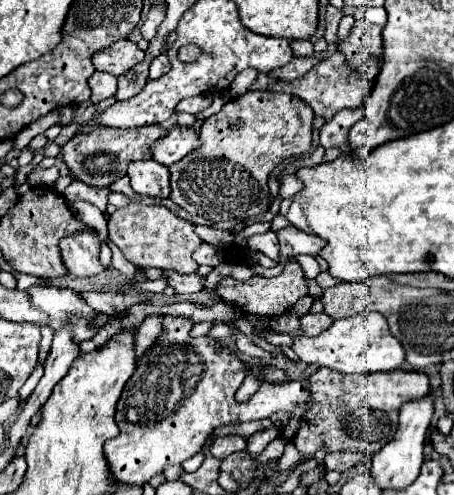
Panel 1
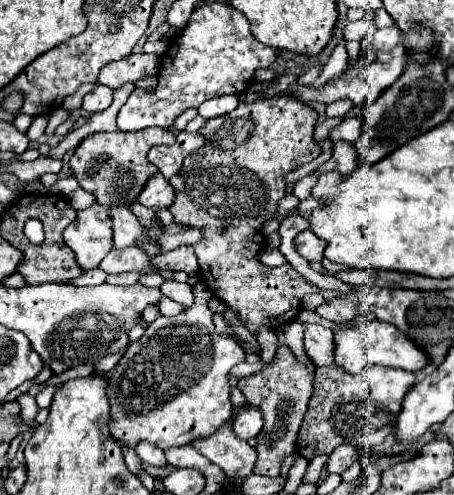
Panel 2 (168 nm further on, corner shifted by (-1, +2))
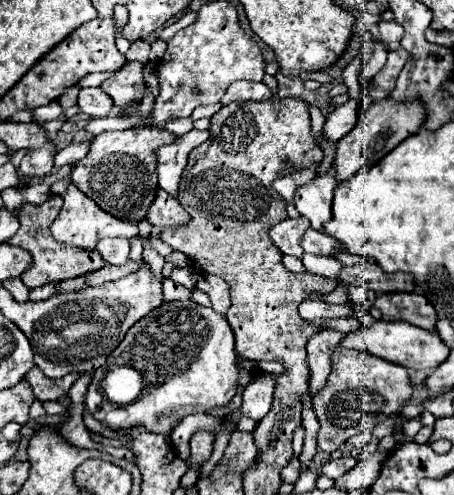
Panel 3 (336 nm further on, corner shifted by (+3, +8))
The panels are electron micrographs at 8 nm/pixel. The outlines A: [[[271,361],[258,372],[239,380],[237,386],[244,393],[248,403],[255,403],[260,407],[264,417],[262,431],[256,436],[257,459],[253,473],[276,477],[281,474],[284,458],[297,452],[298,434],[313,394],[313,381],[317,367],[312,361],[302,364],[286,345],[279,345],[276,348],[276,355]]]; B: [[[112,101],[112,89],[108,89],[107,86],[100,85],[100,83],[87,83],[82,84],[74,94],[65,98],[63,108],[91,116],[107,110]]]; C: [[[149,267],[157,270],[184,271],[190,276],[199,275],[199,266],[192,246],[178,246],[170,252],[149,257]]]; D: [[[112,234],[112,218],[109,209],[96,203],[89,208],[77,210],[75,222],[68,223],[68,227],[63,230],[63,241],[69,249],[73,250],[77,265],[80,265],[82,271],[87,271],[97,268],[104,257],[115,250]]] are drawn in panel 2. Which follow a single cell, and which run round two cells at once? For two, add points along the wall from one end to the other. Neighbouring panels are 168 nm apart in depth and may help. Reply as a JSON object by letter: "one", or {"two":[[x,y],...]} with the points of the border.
{"A":"one","B":{"two":[[96,83],[82,98],[80,111]]},"C":"one","D":"one"}

